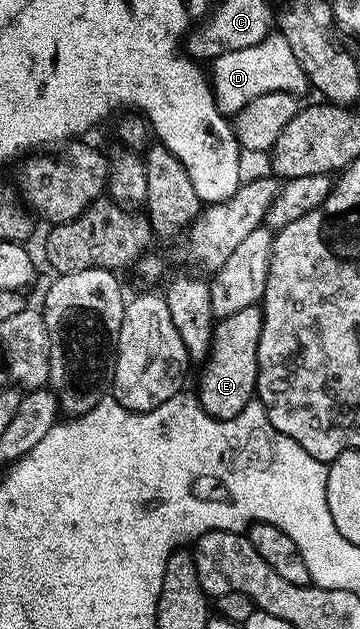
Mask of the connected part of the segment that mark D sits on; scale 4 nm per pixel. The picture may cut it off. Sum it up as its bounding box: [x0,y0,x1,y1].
[210,34,310,118]

